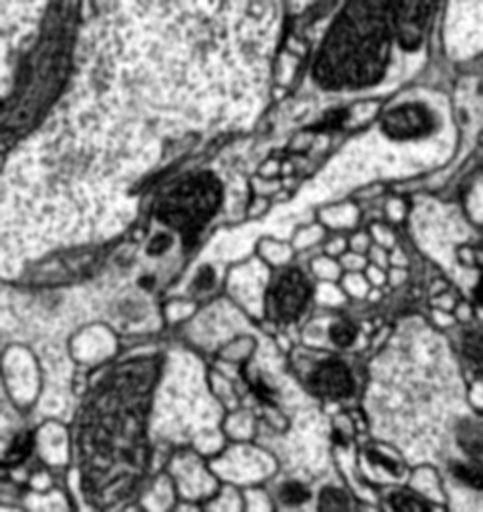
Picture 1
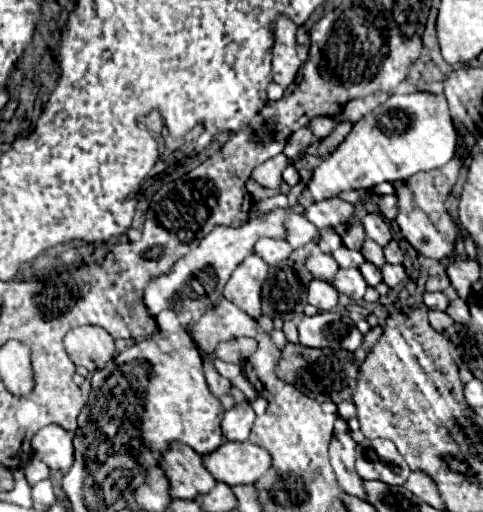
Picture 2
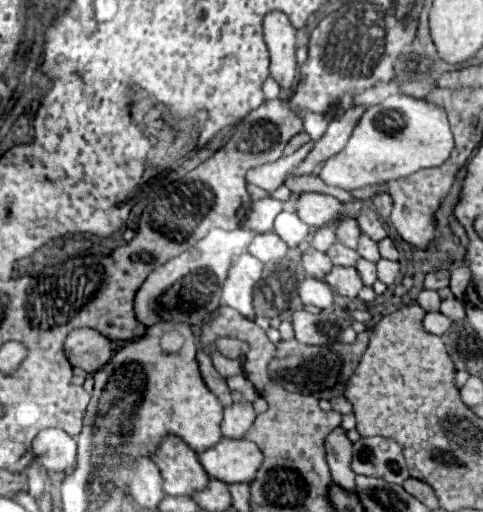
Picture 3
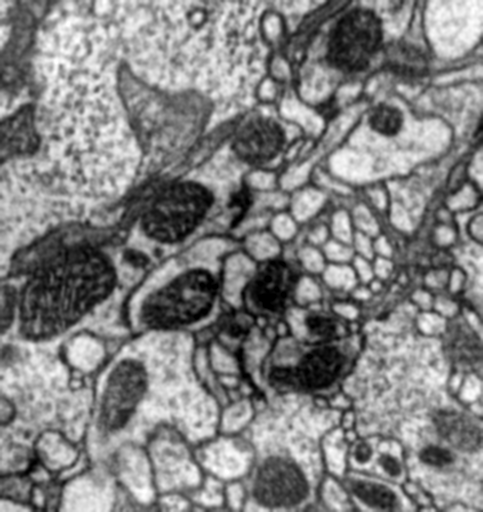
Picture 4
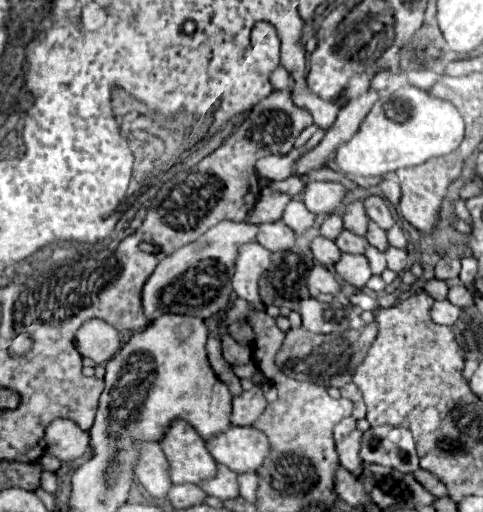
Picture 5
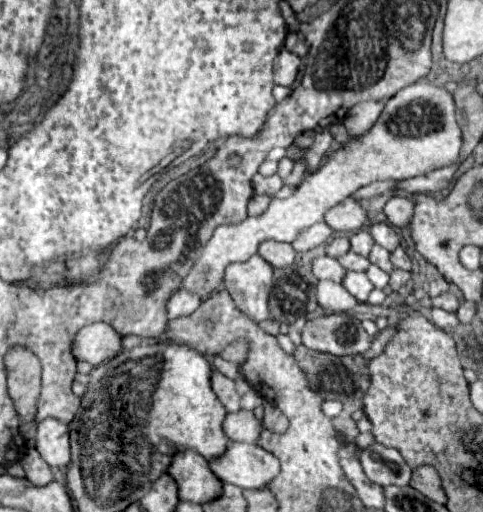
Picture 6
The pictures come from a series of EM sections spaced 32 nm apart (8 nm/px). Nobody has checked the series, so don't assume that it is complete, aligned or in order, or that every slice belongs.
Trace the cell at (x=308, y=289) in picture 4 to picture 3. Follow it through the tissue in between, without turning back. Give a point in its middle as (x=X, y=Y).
(x=312, y=292)

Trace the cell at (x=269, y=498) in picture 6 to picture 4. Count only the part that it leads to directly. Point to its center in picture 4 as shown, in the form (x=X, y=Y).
(x=235, y=492)

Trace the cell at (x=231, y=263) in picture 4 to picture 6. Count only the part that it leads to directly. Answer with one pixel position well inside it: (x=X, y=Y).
(x=249, y=283)

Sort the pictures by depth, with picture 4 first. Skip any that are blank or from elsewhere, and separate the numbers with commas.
4, 5, 3, 2, 1, 6

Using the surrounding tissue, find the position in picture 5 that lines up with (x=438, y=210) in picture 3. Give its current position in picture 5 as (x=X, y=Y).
(x=449, y=199)

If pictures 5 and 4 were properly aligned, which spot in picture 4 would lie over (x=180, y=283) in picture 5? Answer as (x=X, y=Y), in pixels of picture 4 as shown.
(x=169, y=294)

